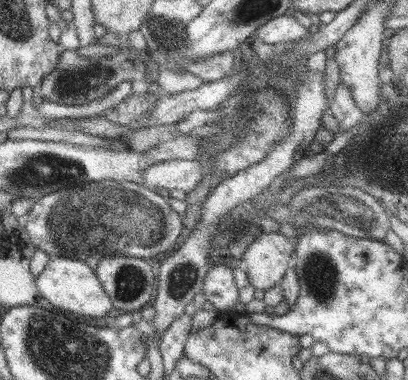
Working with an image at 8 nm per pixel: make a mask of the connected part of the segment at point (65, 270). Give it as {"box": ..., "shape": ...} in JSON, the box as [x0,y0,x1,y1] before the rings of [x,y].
{"box":[34,256,112,316],"shape":[[[48,256],[48,258],[47,264],[34,280],[38,296],[43,297],[53,307],[71,311],[75,315],[106,316],[106,313],[112,309],[112,305],[96,279],[95,272],[81,260],[69,259],[65,256]]]}

